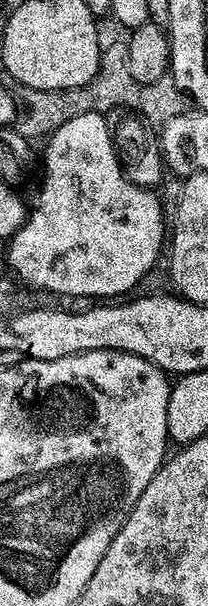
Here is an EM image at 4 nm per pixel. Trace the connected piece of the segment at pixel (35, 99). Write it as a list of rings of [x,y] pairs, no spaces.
[[[120,39],[107,46],[100,52],[99,71],[95,79],[84,87],[73,90],[26,90],[24,99],[25,115],[20,116],[17,129],[22,137],[33,139],[50,135],[70,118],[79,117],[84,113],[97,112],[108,114],[107,111],[127,105],[127,109],[139,114],[152,125],[162,125],[177,115],[182,115],[187,109],[187,99],[176,81],[168,73],[155,83],[141,83],[133,79],[129,72],[129,51],[126,40]]]

